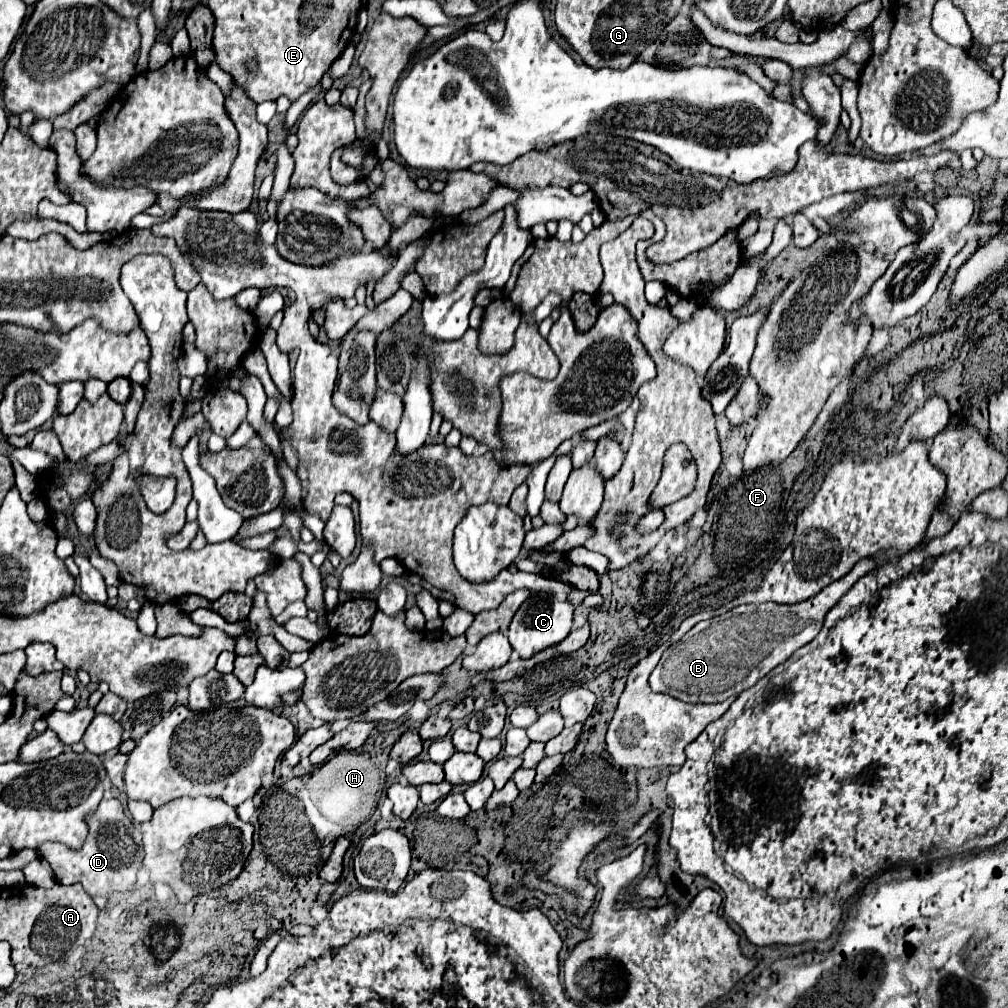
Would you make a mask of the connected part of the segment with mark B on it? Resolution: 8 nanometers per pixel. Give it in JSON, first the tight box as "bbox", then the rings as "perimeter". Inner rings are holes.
{"bbox":[649,551,887,703],"perimeter":[[[881,551],[869,561],[859,561],[849,575],[827,585],[817,597],[811,597],[795,605],[763,603],[763,605],[739,605],[721,617],[713,617],[705,631],[693,635],[687,641],[671,645],[657,667],[653,669],[649,683],[657,693],[669,693],[687,703],[721,703],[727,697],[739,695],[751,689],[773,667],[791,657],[793,651],[809,643],[823,629],[827,611],[875,565],[885,561],[887,553]]]}

